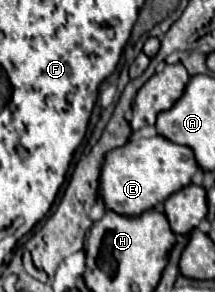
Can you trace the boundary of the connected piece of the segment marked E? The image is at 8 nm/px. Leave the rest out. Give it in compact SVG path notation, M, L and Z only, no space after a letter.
M145 126L133 132L124 146L104 154L98 194L106 210L120 216L140 216L190 184L194 172L198 170L192 150L156 135L159 134L155 126Z

